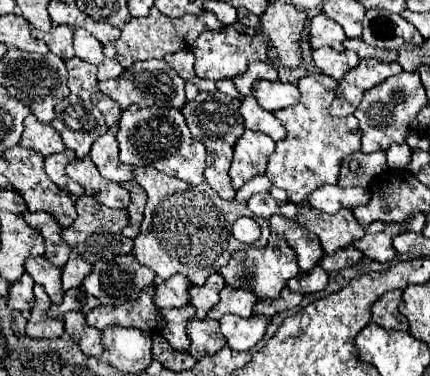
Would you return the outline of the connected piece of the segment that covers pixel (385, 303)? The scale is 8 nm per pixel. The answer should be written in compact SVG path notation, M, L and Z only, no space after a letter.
M391 291L385 293L379 301L373 303L371 307L371 319L381 325L383 329L401 329L401 331L409 331L405 317L399 313L399 303L401 303L401 295L403 291Z

